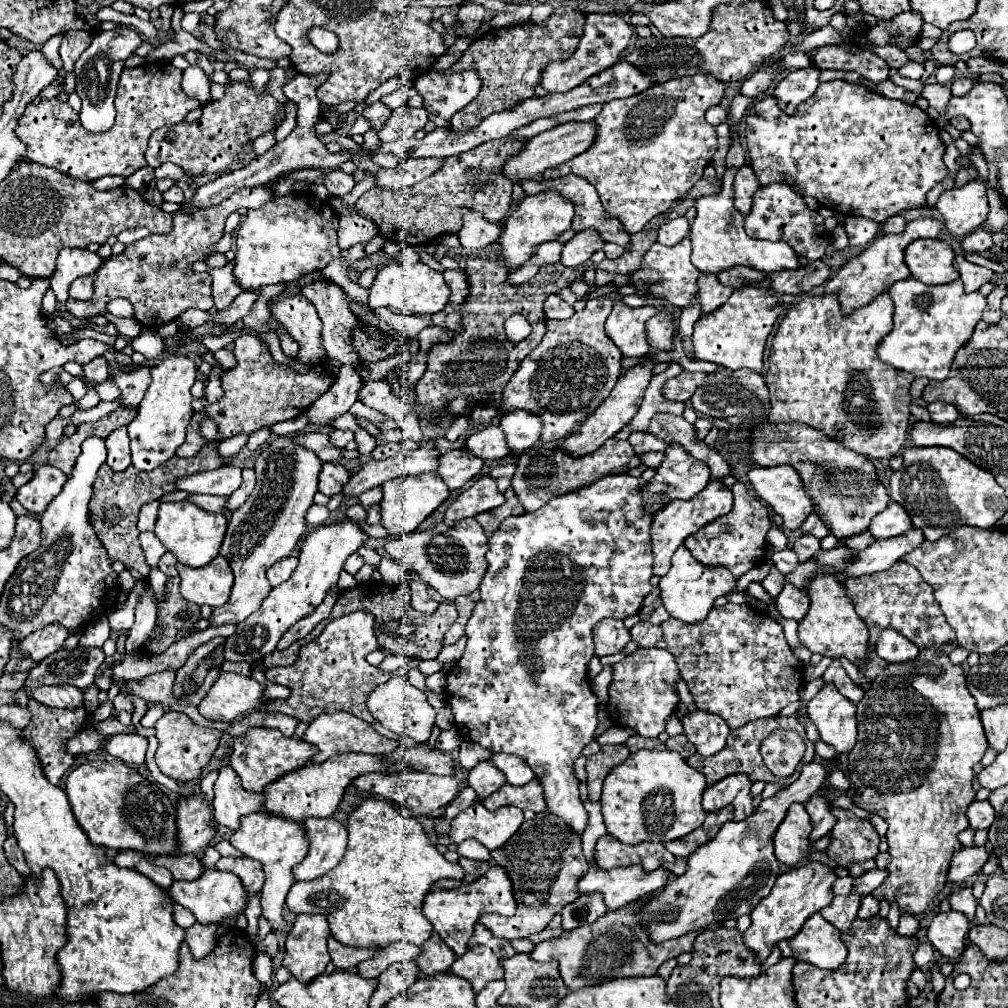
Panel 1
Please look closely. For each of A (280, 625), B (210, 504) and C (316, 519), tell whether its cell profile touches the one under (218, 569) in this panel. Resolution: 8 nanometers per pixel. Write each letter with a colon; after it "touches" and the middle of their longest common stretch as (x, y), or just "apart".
A: apart
B: apart
C: apart

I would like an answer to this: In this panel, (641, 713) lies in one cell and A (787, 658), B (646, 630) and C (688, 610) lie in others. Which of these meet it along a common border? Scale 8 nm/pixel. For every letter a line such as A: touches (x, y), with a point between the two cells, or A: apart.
A: touches (674, 659)
B: touches (647, 647)
C: apart

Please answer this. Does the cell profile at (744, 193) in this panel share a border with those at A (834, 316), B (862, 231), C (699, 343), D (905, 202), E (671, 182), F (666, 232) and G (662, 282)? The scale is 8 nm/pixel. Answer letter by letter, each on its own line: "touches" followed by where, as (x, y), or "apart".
A: apart
B: apart
C: apart
D: touches (754, 173)
E: apart
F: apart
G: apart

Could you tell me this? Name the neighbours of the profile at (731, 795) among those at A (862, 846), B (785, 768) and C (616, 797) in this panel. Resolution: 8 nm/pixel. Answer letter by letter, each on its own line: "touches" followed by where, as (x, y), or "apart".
A: apart
B: apart
C: touches (701, 801)

